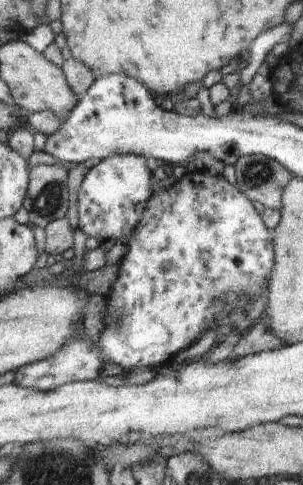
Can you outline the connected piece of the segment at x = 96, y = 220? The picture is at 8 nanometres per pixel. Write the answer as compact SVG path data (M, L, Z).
M110 155L108 159L98 161L92 168L88 167L78 189L78 224L76 227L80 228L86 236L105 245L132 235L145 216L146 204L154 188L152 179L153 172L148 168L145 156Z

